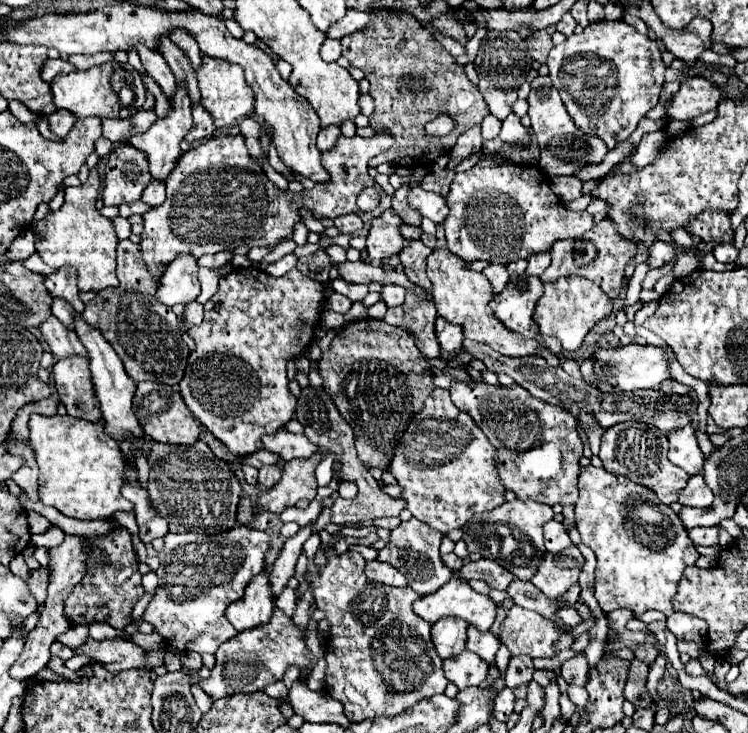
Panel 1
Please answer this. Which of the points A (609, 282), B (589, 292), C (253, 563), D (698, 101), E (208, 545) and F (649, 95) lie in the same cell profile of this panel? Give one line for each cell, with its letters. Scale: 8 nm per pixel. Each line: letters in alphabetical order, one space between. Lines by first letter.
A
B
C E
D
F

